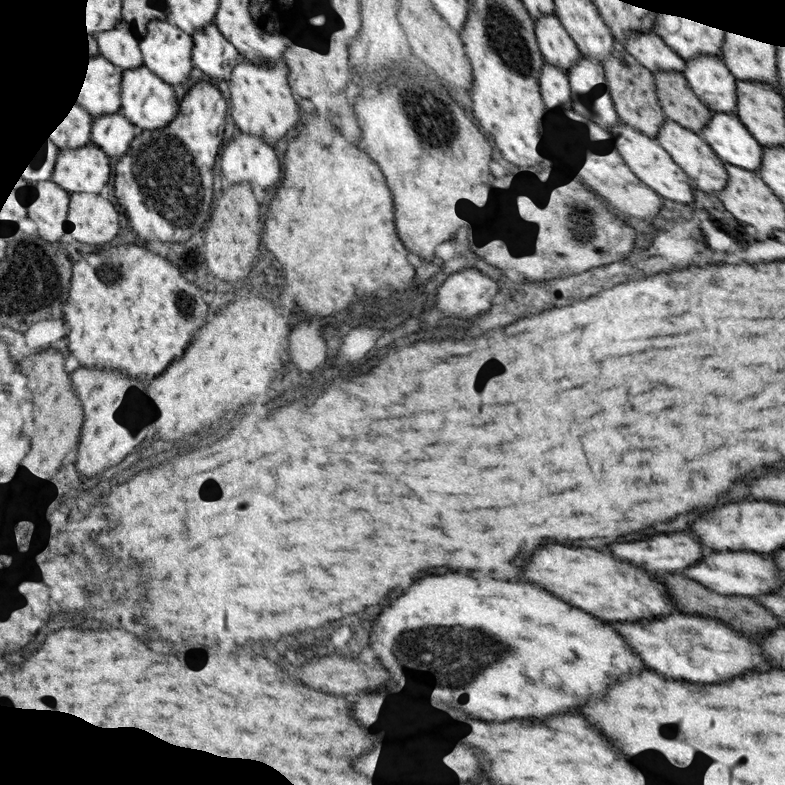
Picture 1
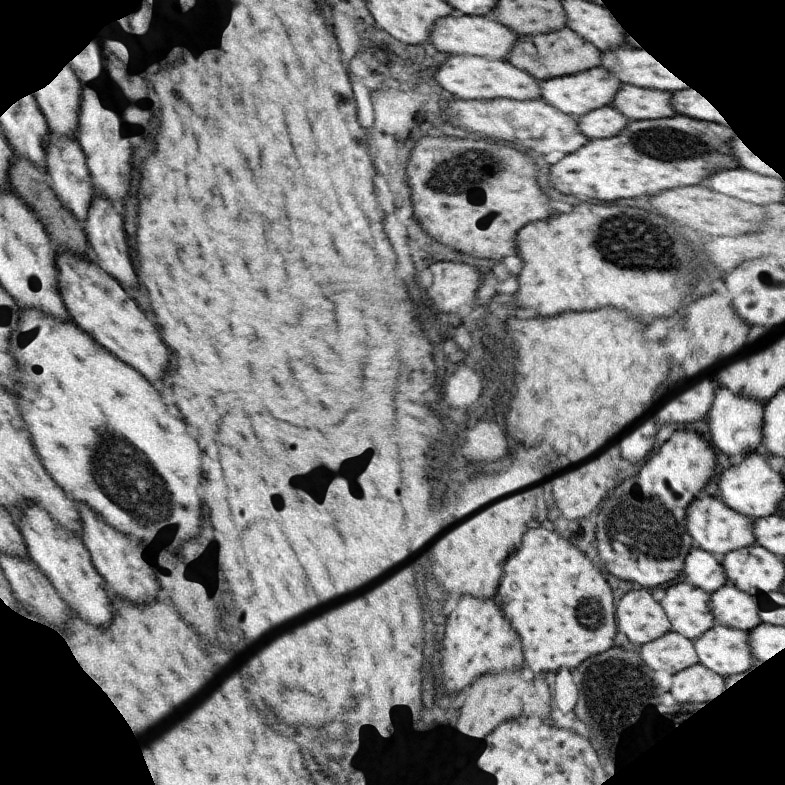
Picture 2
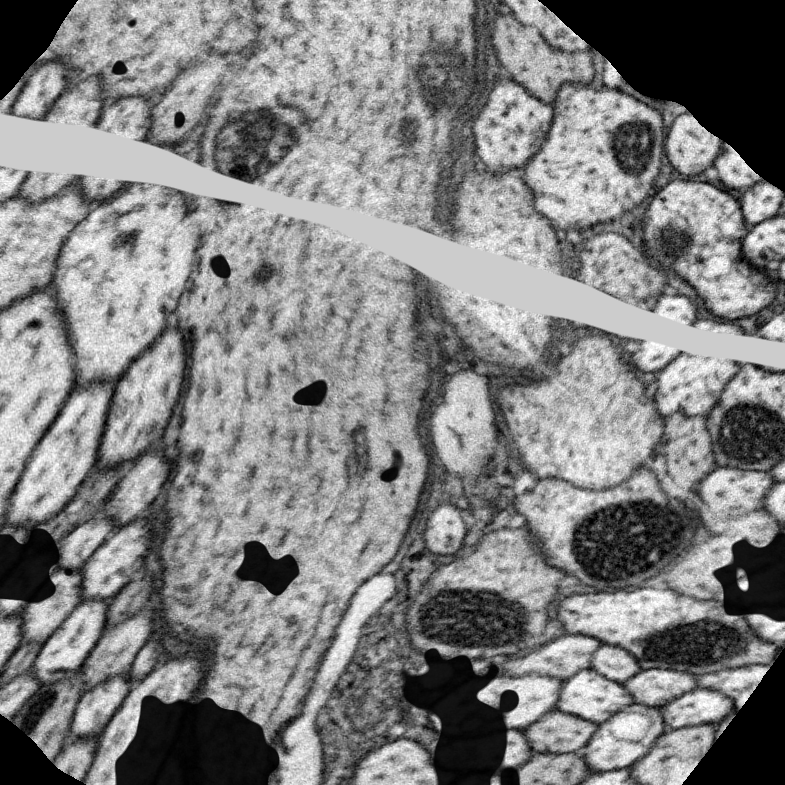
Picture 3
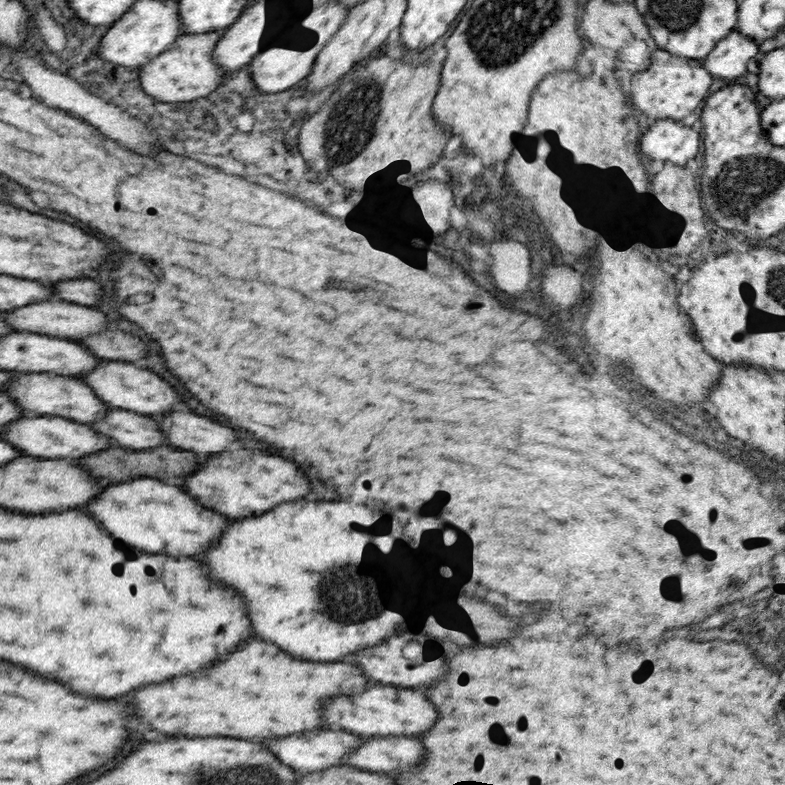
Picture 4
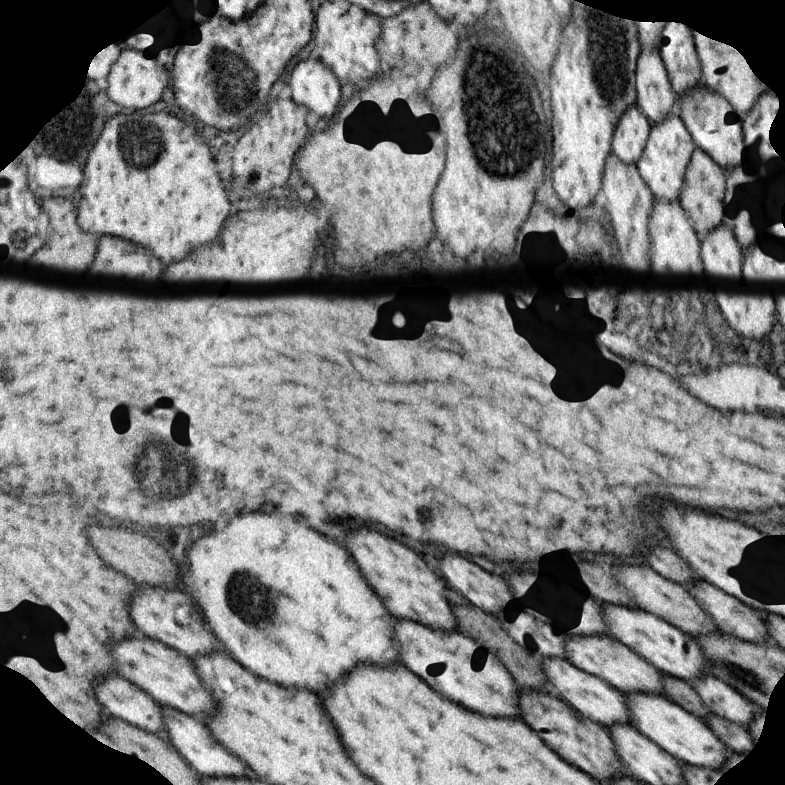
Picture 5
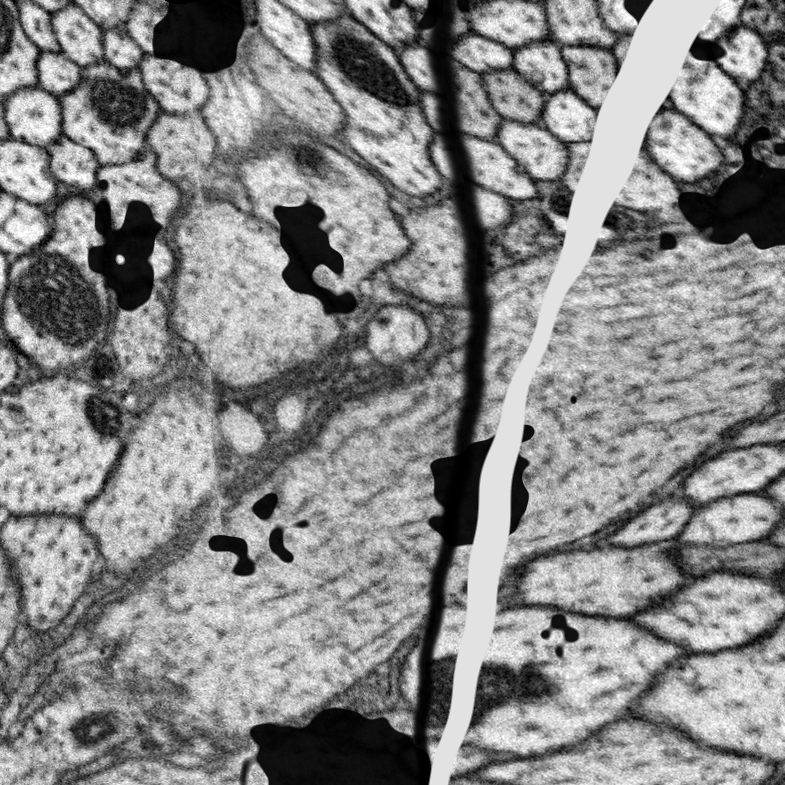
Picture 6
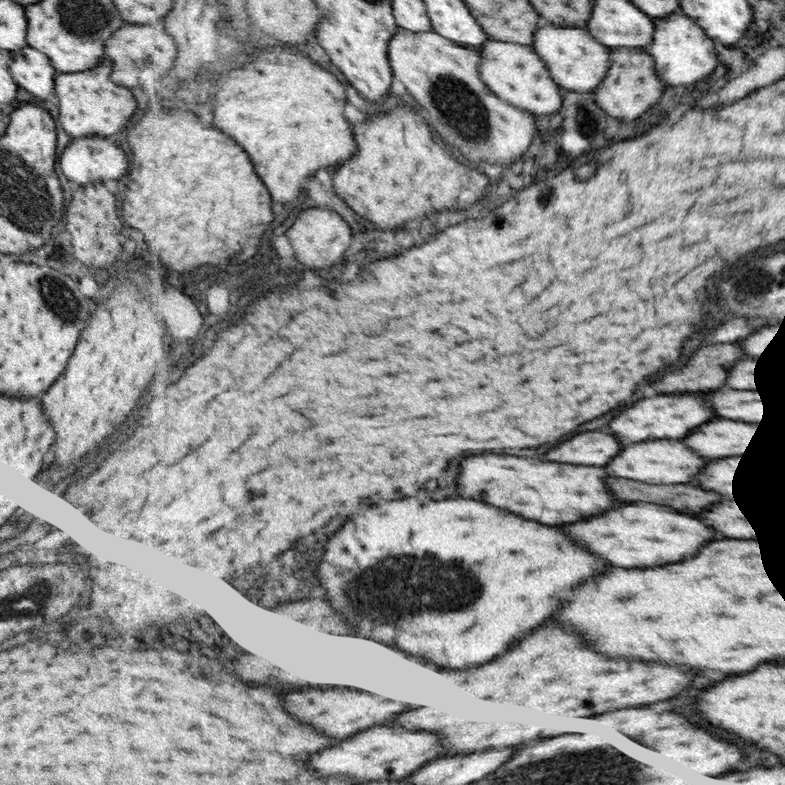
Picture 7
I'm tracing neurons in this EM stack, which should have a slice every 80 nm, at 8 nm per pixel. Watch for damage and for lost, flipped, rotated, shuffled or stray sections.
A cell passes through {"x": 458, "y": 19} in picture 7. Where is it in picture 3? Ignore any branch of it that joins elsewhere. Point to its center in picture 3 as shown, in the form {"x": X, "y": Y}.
{"x": 587, "y": 695}

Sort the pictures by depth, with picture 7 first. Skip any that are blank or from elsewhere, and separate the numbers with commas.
7, 6, 1, 2, 4, 5, 3

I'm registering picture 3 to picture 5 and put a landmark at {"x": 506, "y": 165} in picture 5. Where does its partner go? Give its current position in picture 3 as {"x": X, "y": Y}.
{"x": 578, "y": 545}

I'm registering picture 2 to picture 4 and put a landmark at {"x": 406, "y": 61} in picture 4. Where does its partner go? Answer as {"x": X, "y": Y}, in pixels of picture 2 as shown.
{"x": 547, "y": 179}

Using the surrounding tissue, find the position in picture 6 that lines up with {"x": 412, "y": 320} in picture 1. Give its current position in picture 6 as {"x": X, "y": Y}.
{"x": 349, "y": 363}

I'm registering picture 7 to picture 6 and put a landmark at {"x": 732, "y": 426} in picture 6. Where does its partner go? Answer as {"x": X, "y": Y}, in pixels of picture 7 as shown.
{"x": 635, "y": 376}

